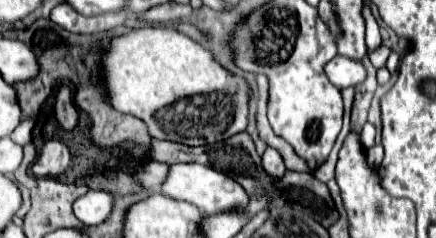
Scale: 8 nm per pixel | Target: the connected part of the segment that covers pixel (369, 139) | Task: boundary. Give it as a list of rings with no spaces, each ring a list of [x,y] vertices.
[[[365,123],[360,133],[360,142],[362,142],[362,146],[364,149],[369,149],[370,147],[375,145],[376,138],[376,129],[370,123]]]

